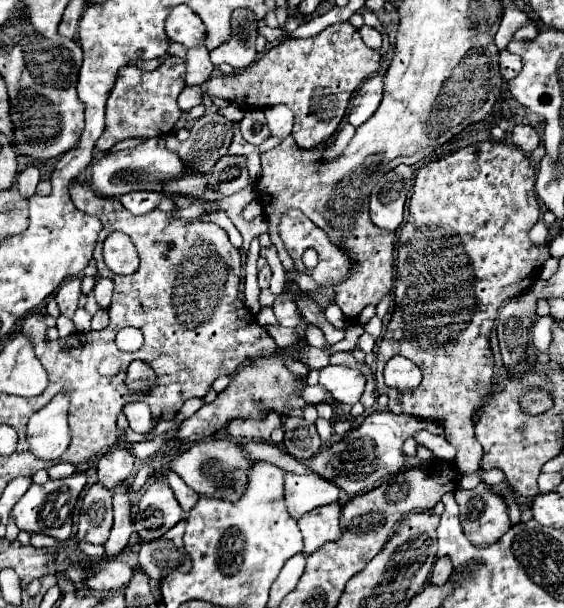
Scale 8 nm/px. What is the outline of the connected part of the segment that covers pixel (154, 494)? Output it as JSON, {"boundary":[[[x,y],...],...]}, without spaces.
{"boundary":[[[154,481],[146,487],[138,515],[134,521],[136,533],[142,541],[160,539],[170,527],[182,519],[182,507],[178,505],[172,489],[166,481]]]}

